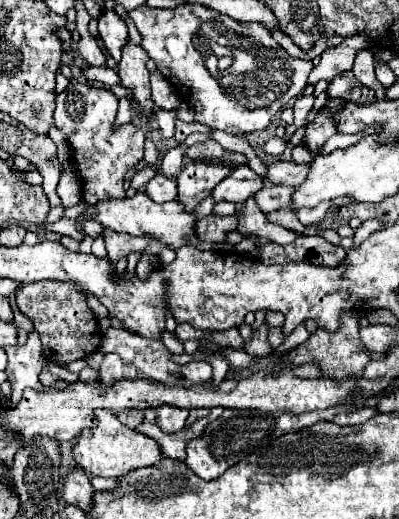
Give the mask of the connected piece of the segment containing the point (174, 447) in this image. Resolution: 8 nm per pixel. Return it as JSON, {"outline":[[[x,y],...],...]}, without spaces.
{"outline":[[[221,406],[211,408],[211,414],[209,414],[209,416],[197,420],[197,422],[191,424],[187,430],[181,430],[181,432],[177,432],[177,434],[165,434],[165,432],[157,430],[155,424],[149,424],[149,422],[137,426],[137,430],[143,432],[143,434],[147,434],[147,436],[151,436],[155,442],[159,442],[159,446],[161,446],[161,450],[163,450],[163,454],[165,454],[167,458],[171,458],[171,460],[185,460],[185,456],[187,456],[187,454],[185,454],[187,440],[195,440],[195,436],[201,436],[201,434],[203,434],[203,428],[205,428],[211,420],[217,420],[221,414],[223,414],[223,408],[221,408]]]}

